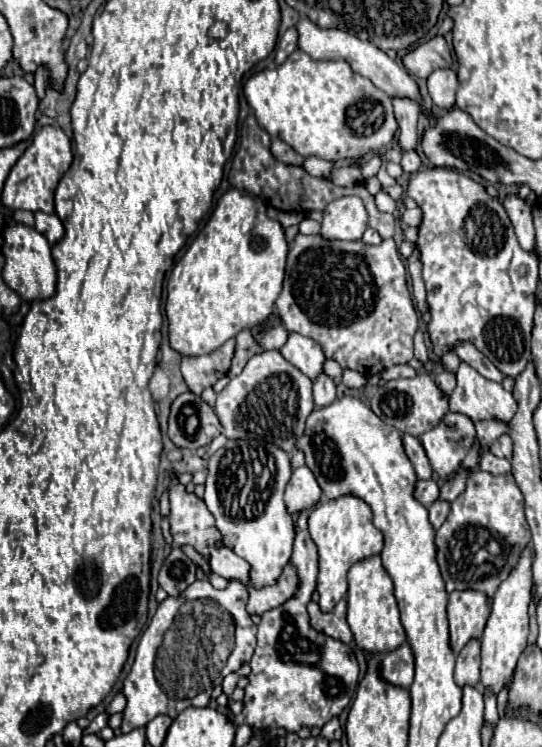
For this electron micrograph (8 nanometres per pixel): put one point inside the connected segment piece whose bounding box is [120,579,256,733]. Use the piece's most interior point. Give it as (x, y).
(172, 671)

